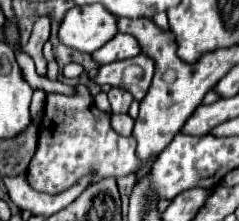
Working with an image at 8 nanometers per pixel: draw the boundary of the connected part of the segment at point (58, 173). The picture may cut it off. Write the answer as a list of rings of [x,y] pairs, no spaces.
[[[78,86],[76,90],[76,96],[48,94],[46,98],[38,148],[28,166],[28,182],[38,192],[60,194],[88,172],[94,172],[94,180],[100,180],[104,176],[126,176],[136,170],[136,140],[112,130],[110,116],[94,106],[86,86]]]

